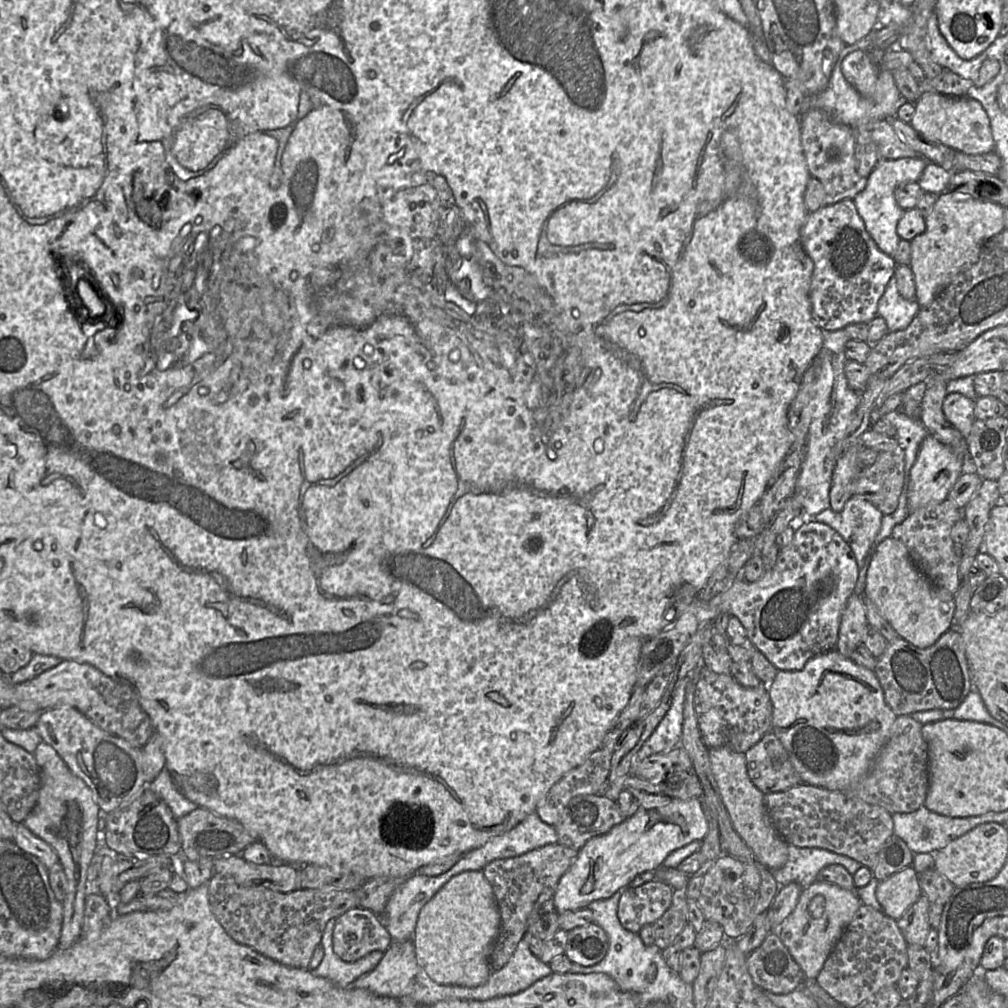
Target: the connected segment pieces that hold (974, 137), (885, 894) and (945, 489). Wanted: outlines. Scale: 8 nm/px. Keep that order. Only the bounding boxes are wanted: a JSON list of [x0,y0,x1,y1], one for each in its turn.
[[910,92,995,155],[875,867,921,921],[908,434,962,514]]

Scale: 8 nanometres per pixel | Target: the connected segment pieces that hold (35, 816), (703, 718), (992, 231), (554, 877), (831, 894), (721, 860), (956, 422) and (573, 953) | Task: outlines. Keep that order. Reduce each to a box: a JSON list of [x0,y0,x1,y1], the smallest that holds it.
[[22,742,100,949],[694,666,772,753],[910,191,1005,306],[482,844,577,971],[780,881,861,980],[697,855,779,941],[942,393,975,439],[564,922,608,966]]

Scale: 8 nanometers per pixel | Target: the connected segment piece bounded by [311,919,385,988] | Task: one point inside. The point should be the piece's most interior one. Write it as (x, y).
(342, 974)

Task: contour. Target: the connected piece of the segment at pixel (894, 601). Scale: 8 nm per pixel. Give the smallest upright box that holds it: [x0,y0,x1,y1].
[864,537,953,649]

